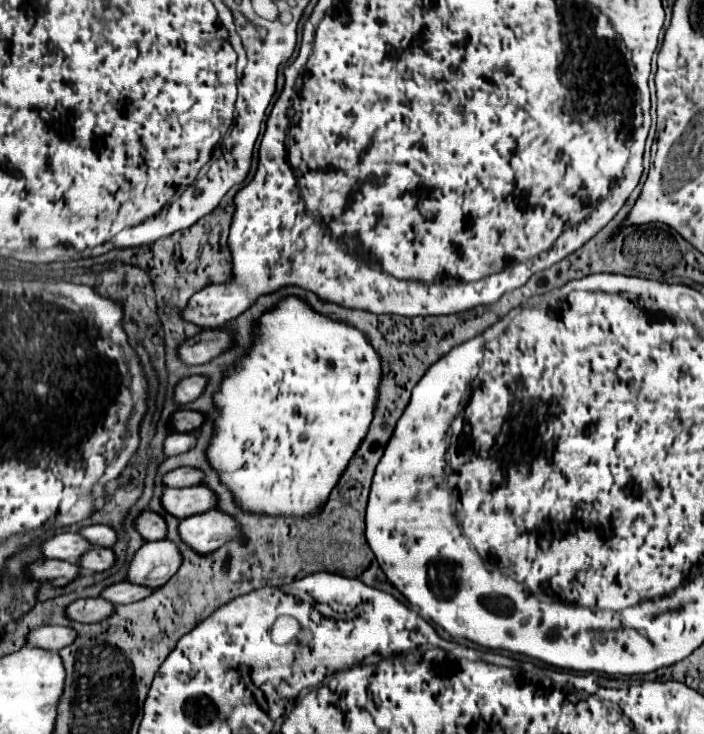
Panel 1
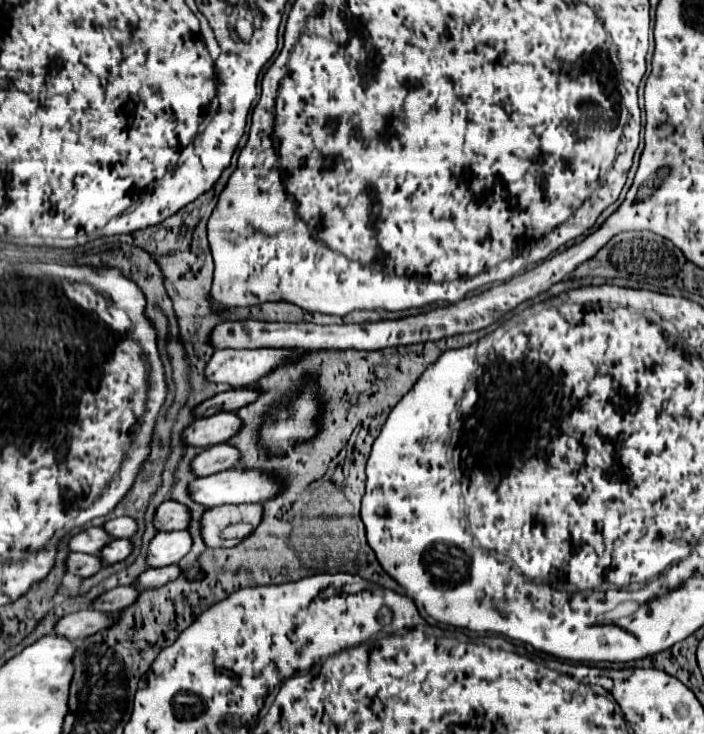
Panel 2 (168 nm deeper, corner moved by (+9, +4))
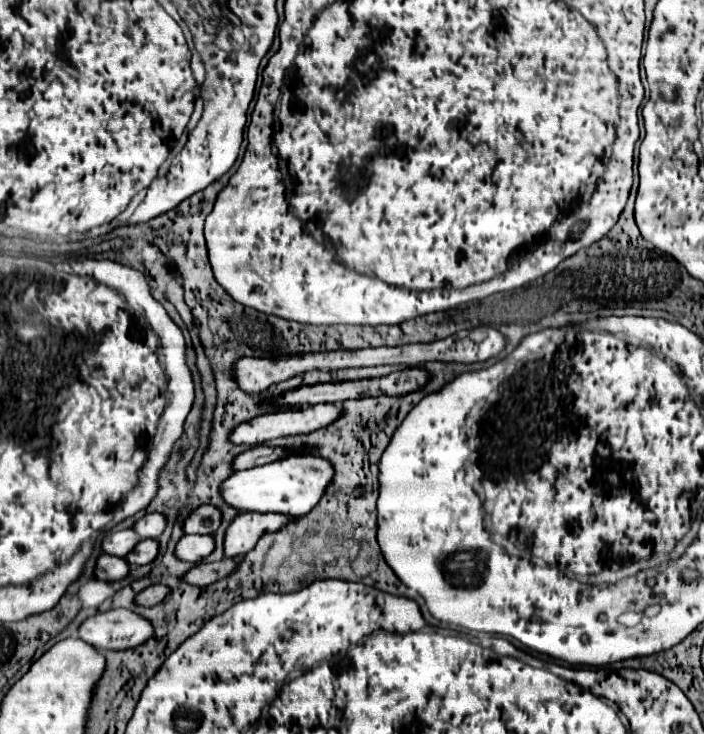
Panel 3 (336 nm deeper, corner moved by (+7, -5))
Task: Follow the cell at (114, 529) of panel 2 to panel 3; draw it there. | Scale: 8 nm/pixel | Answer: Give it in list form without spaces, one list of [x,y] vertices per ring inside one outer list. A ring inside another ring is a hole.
[[[147,513],[135,521],[133,531],[139,539],[157,539],[165,529],[165,517],[161,513]]]

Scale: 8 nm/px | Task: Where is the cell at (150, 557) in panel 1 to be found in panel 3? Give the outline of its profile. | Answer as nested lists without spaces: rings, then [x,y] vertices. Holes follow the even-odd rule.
[[[183,535],[175,545],[175,557],[187,563],[199,563],[213,551],[213,547],[215,543],[211,535]]]

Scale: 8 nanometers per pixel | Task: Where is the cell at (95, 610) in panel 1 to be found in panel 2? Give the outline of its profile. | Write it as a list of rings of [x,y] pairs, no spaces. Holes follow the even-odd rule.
[[[117,586],[109,592],[105,592],[103,596],[99,596],[93,602],[93,608],[103,610],[103,612],[121,612],[127,606],[131,606],[139,596],[139,590],[135,586]]]

